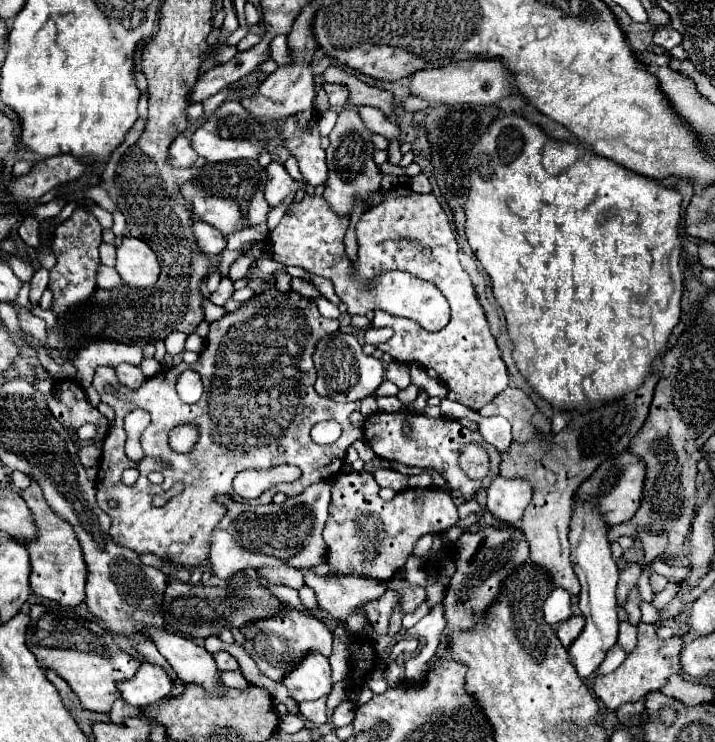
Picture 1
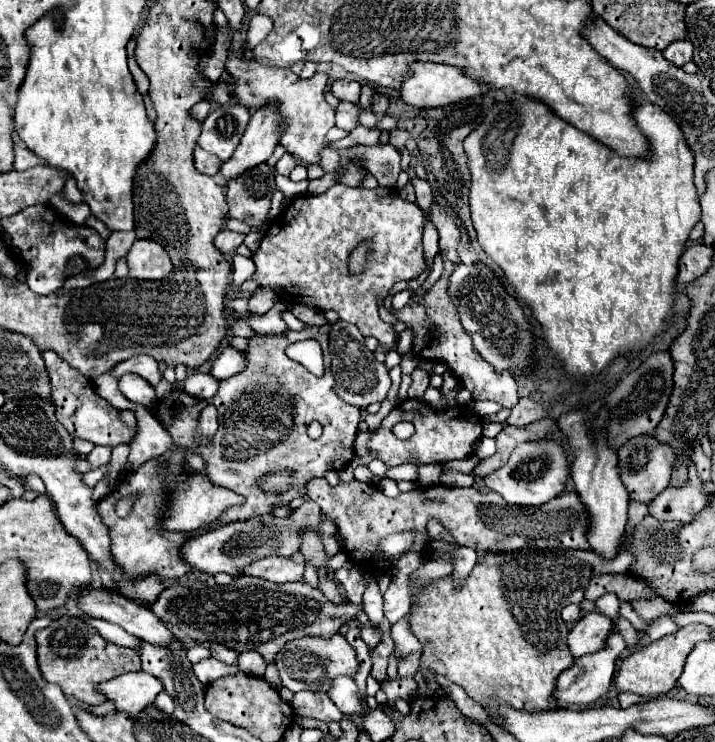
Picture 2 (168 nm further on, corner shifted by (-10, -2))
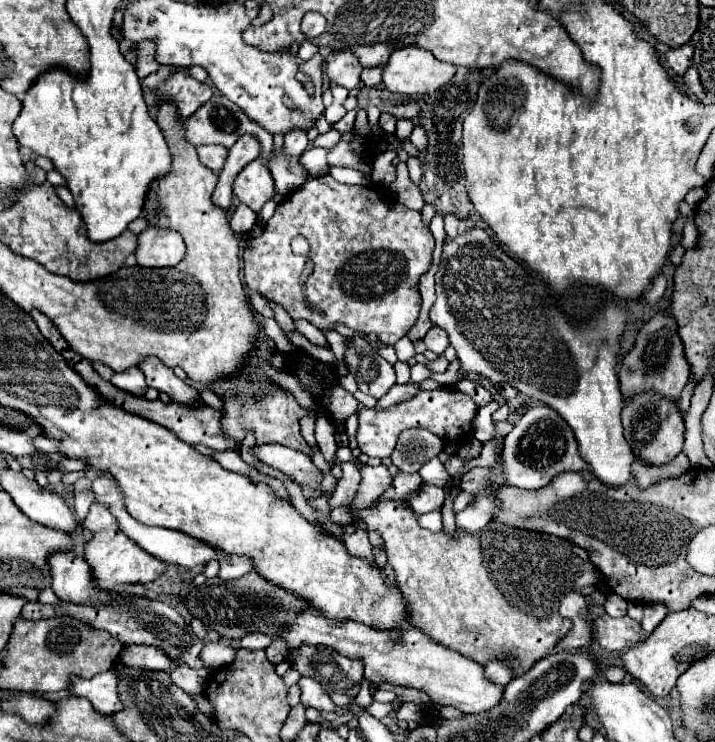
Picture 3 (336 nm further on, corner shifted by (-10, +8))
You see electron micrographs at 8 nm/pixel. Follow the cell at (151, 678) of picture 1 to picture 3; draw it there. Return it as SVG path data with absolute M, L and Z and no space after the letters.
M116 670L100 672L90 680L74 676L70 692L74 696L88 698L98 712L114 714L114 712L120 712L120 708L122 708L122 702L118 698L118 682L120 680L122 680L122 674L118 674Z

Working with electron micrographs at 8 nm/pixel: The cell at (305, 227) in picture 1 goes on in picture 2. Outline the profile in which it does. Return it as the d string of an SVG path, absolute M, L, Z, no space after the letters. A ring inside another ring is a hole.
M336 184L328 188L324 194L318 196L296 196L288 200L286 208L282 214L270 222L260 248L254 252L252 260L256 264L256 272L252 274L252 280L258 282L262 288L274 290L280 298L284 296L294 296L298 304L308 306L308 308L318 308L318 310L334 310L340 320L346 320L354 326L364 336L374 336L380 346L388 350L398 350L398 332L394 330L394 324L388 324L380 318L378 308L380 300L384 300L390 292L390 288L396 282L402 280L416 280L418 274L424 272L426 262L424 262L424 250L422 250L422 226L424 226L424 214L416 204L410 204L402 200L394 188L350 188L344 184ZM362 242L368 244L368 254L366 254L366 268L352 276L348 270L348 260L350 254L356 246Z

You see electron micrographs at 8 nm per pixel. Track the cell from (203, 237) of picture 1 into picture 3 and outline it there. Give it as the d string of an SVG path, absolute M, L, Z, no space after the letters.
M240 204L240 206L234 210L232 218L230 218L230 228L232 228L232 232L234 232L236 236L240 236L240 234L250 232L250 230L254 228L256 218L258 218L258 216L256 216L248 206Z

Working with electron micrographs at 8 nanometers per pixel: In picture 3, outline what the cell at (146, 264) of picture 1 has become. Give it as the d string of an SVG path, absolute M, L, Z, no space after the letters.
M148 226L144 232L138 234L136 260L140 266L146 266L146 268L176 266L182 260L184 252L186 252L184 240L174 230Z

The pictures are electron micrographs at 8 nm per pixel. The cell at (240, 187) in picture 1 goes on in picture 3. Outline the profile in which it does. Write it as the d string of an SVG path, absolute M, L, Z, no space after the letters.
M256 158L254 162L250 162L236 176L232 190L242 204L250 206L258 214L264 202L274 196L274 180L266 170L266 162L262 158Z

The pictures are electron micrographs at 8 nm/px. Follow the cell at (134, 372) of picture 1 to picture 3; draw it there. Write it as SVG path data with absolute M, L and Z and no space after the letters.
M132 366L130 370L116 372L110 382L116 388L120 388L124 392L130 392L134 396L144 396L144 392L146 392L146 380L144 380L142 370L138 370L138 366Z

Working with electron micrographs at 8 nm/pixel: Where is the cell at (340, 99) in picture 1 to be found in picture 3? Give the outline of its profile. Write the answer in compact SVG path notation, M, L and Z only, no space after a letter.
M348 50L334 52L326 60L326 74L328 74L330 82L340 84L348 90L352 90L360 84L360 72L362 72L362 66L360 66L358 58Z

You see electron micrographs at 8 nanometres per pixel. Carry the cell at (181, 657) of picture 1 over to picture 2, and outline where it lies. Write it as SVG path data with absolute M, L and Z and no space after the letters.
M86 588L78 594L78 608L82 612L86 612L88 616L92 618L102 618L102 620L108 620L112 624L118 624L122 626L128 634L144 640L144 642L150 642L150 644L170 644L172 642L172 632L158 620L158 616L154 616L154 612L150 612L150 608L144 608L142 604L136 604L134 600L122 596L122 594L116 594L116 592L108 592L104 588Z

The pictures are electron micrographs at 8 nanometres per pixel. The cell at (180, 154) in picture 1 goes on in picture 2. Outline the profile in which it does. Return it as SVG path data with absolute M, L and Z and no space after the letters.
M196 148L194 150L194 164L196 164L198 172L208 174L208 176L218 174L218 170L222 166L222 162L218 160L218 156L214 156L214 154L210 154L210 152L202 150L202 148Z

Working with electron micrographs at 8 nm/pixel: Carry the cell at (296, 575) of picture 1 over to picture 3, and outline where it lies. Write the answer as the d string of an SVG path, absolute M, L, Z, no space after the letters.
M226 556L220 560L220 578L222 580L234 580L240 578L244 574L248 574L250 570L254 570L254 564L250 562L250 558L242 558L242 556Z

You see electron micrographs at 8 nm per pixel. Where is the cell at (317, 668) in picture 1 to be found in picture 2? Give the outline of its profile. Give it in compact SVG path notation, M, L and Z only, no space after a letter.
M338 678L334 680L328 696L338 706L344 716L362 716L364 714L364 698L360 698L354 680Z

